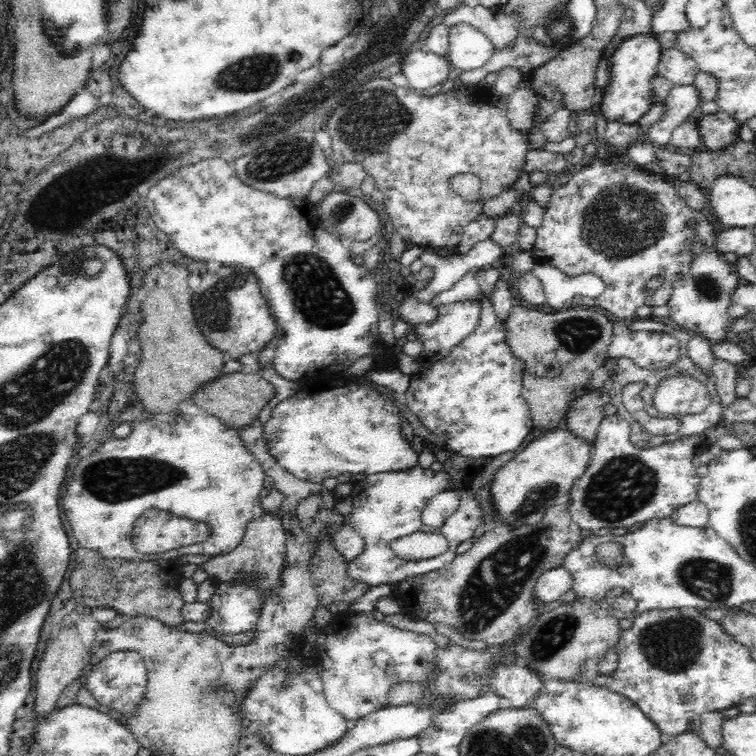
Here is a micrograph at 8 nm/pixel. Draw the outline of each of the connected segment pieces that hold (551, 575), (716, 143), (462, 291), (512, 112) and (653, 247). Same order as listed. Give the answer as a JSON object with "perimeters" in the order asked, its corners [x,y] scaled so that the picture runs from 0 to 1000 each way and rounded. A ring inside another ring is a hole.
{"perimeters":[[[[749,750],[729,751],[713,762],[706,778],[706,790],[709,796],[728,798],[739,792],[757,775],[757,758]]],[[[959,148],[929,152],[922,156],[922,172],[934,197],[948,200],[978,183],[979,161]]],[[[627,353],[615,360],[606,373],[595,377],[590,384],[579,386],[571,393],[570,401],[574,405],[594,403],[602,399],[611,399],[635,392],[636,381],[632,373],[632,361],[638,353]]],[[[693,98],[685,116],[673,126],[671,155],[677,169],[697,176],[706,164],[706,151],[712,143],[710,126],[700,119],[700,99]]],[[[780,209],[761,224],[749,243],[731,250],[718,294],[709,303],[710,315],[701,331],[708,349],[730,351],[746,362],[763,366],[780,361],[792,365],[800,376],[794,392],[774,393],[762,390],[759,403],[775,402],[804,410],[812,418],[812,437],[804,462],[804,474],[835,474],[849,487],[877,485],[890,480],[898,470],[896,447],[877,439],[837,438],[829,426],[841,422],[847,405],[878,405],[889,394],[892,376],[910,360],[915,347],[914,331],[907,317],[926,313],[934,324],[947,321],[947,304],[937,288],[925,278],[914,276],[898,259],[892,245],[858,228],[841,225],[823,214],[799,209]],[[913,291],[921,299],[913,298]],[[874,368],[872,380],[857,385],[857,373]]]]}

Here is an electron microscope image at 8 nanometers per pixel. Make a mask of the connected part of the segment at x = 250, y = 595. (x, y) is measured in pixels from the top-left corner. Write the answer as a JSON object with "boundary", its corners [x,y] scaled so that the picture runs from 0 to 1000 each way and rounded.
{"boundary":[[[290,770],[288,775],[283,788],[275,794],[280,800],[275,832],[310,839],[335,833],[345,811],[348,788],[337,775],[294,774]]]}

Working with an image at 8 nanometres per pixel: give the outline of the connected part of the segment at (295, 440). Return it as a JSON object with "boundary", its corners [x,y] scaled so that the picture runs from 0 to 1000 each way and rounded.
{"boundary":[[[460,505],[455,511],[442,511],[421,521],[386,524],[370,532],[361,542],[357,556],[348,562],[348,577],[354,599],[382,626],[397,635],[426,639],[431,632],[460,624],[464,628],[481,624],[484,628],[508,624],[532,624],[554,616],[553,598],[532,577],[532,549],[521,536],[516,536],[497,517]]]}

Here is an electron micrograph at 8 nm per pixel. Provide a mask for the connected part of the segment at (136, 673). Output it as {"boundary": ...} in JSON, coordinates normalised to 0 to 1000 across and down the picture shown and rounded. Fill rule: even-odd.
{"boundary":[[[153,862],[142,865],[139,870],[123,884],[110,906],[122,917],[122,921],[148,938],[159,943],[179,943],[179,934],[187,925],[194,901],[192,892],[193,878],[181,862]]]}

